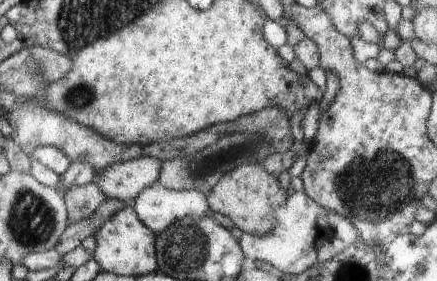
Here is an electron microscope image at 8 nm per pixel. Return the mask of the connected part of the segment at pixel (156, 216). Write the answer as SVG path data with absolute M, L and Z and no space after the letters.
M154 184L137 195L133 205L137 217L156 235L183 217L205 217L210 214L207 194L199 189L167 189Z

